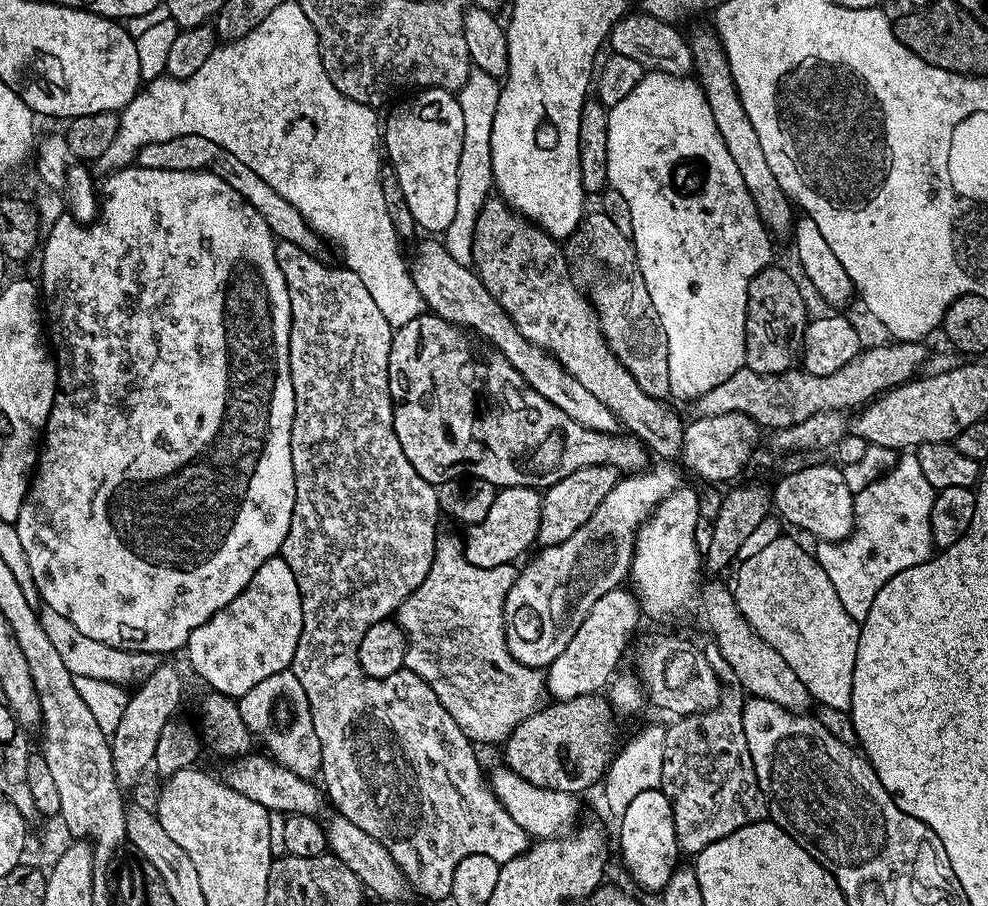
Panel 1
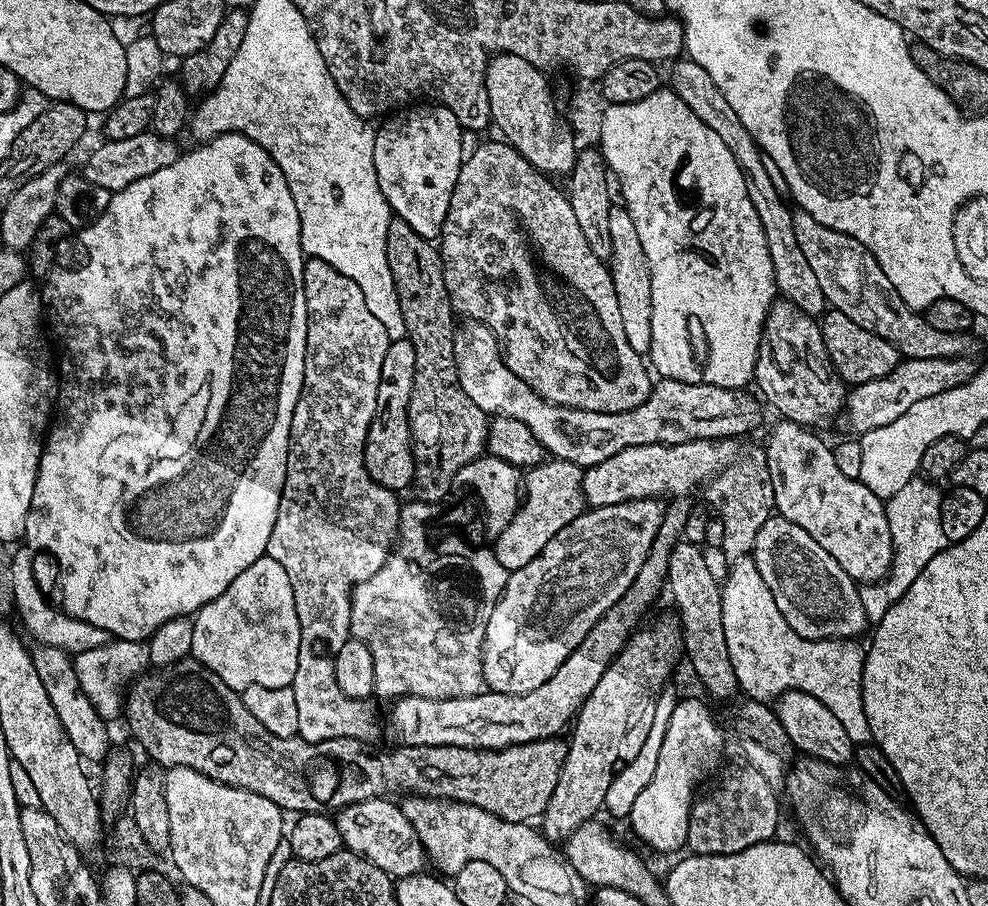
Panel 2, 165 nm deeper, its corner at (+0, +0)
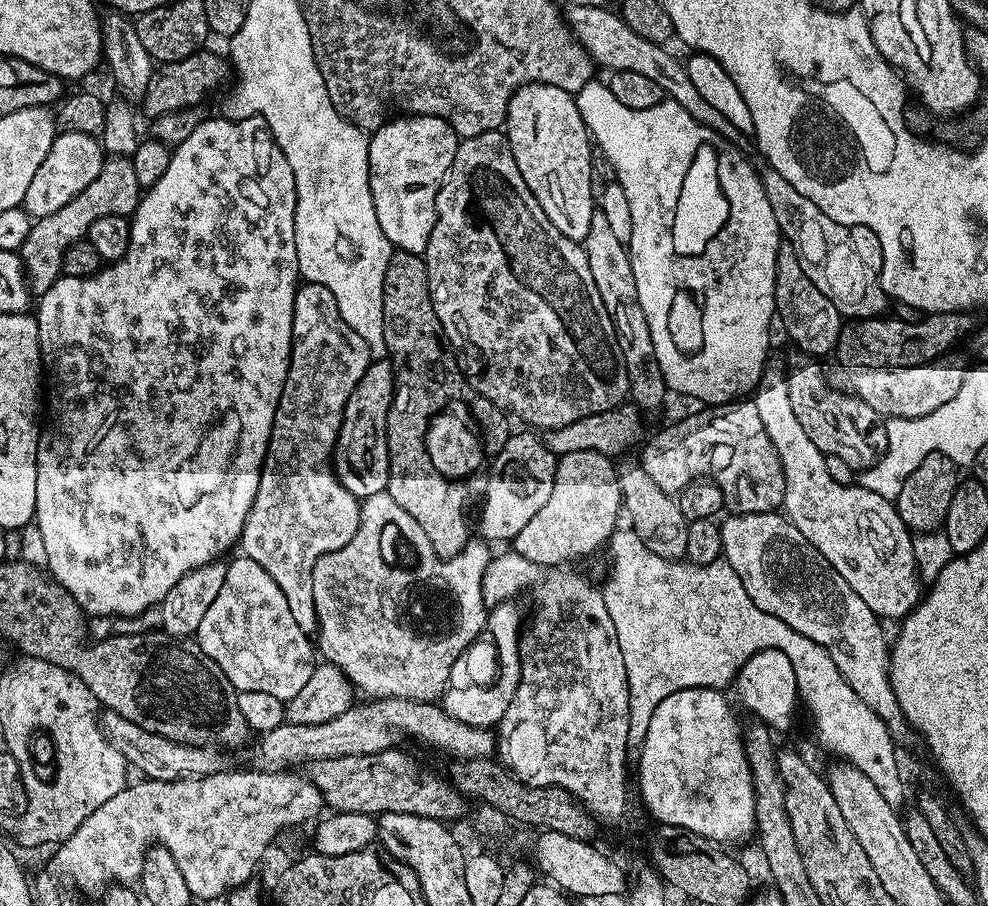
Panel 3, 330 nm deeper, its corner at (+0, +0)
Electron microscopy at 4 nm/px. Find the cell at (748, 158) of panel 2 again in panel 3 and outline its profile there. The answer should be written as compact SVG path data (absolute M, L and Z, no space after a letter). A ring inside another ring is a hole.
M787 242L781 243L776 259L776 316L784 323L784 328L788 331L788 336L804 352L809 352L809 357L820 358L835 353L838 334L842 327L842 317L840 312L810 282L806 270L802 270L802 262L798 262L798 254L794 254L794 246Z

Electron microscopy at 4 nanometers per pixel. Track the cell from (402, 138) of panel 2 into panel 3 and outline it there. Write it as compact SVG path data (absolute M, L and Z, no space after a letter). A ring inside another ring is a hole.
M403 116L395 117L371 133L368 141L368 181L370 182L370 194L374 198L374 210L378 214L378 226L382 226L382 234L392 243L393 249L401 252L412 252L416 256L423 256L426 246L430 242L430 230L434 230L436 221L436 195L446 178L446 170L450 170L450 162L454 162L454 154L458 150L460 140L456 132L442 118L437 116Z

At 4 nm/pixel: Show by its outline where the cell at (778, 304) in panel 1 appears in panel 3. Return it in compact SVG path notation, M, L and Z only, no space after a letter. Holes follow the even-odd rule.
M819 363L800 364L796 369L788 372L788 389L790 390L790 410L794 410L794 415L798 418L798 423L802 425L802 430L806 430L806 438L818 446L818 450L823 452L825 457L833 458L837 456L848 468L863 470L872 468L886 454L888 449L888 435L886 434L885 417L880 416L874 410L874 406L866 406L866 402L851 391L843 390L839 392L836 388L831 388L824 381L824 372L819 368Z

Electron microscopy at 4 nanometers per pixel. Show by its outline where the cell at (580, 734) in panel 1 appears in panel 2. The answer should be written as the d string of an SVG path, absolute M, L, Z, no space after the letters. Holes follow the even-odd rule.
M195 658L179 660L168 665L167 668L145 671L143 674L137 676L136 679L132 680L126 692L126 718L127 716L128 728L132 731L133 738L144 747L144 752L149 756L147 758L149 761L155 762L165 769L189 768L190 770L198 770L198 774L206 774L206 778L217 780L226 786L234 786L247 792L262 794L262 798L270 798L270 802L274 802L281 810L288 814L339 810L350 806L352 803L366 802L367 799L378 799L380 797L392 798L396 796L394 795L395 792L404 792L403 794L431 796L441 800L457 800L459 804L473 804L490 814L494 814L498 818L502 818L506 822L523 824L525 822L535 821L535 816L536 819L543 817L546 806L550 802L550 796L554 794L554 788L558 786L558 776L562 774L562 768L566 762L566 754L568 753L567 743L560 738L535 740L534 742L515 744L509 748L499 748L498 750L490 750L489 748L463 748L462 746L414 746L413 744L409 744L407 746L396 746L400 748L392 748L389 752L379 752L372 745L372 742L355 740L353 736L330 738L329 740L323 740L315 744L315 742L306 742L298 734L295 736L270 734L270 730L266 730L266 726L262 726L262 722L258 722L258 718L254 718L254 714L250 714L250 710L246 710L243 695L237 689L226 686L226 682L222 682L222 678L218 678L218 674L211 672L207 666L200 664Z

